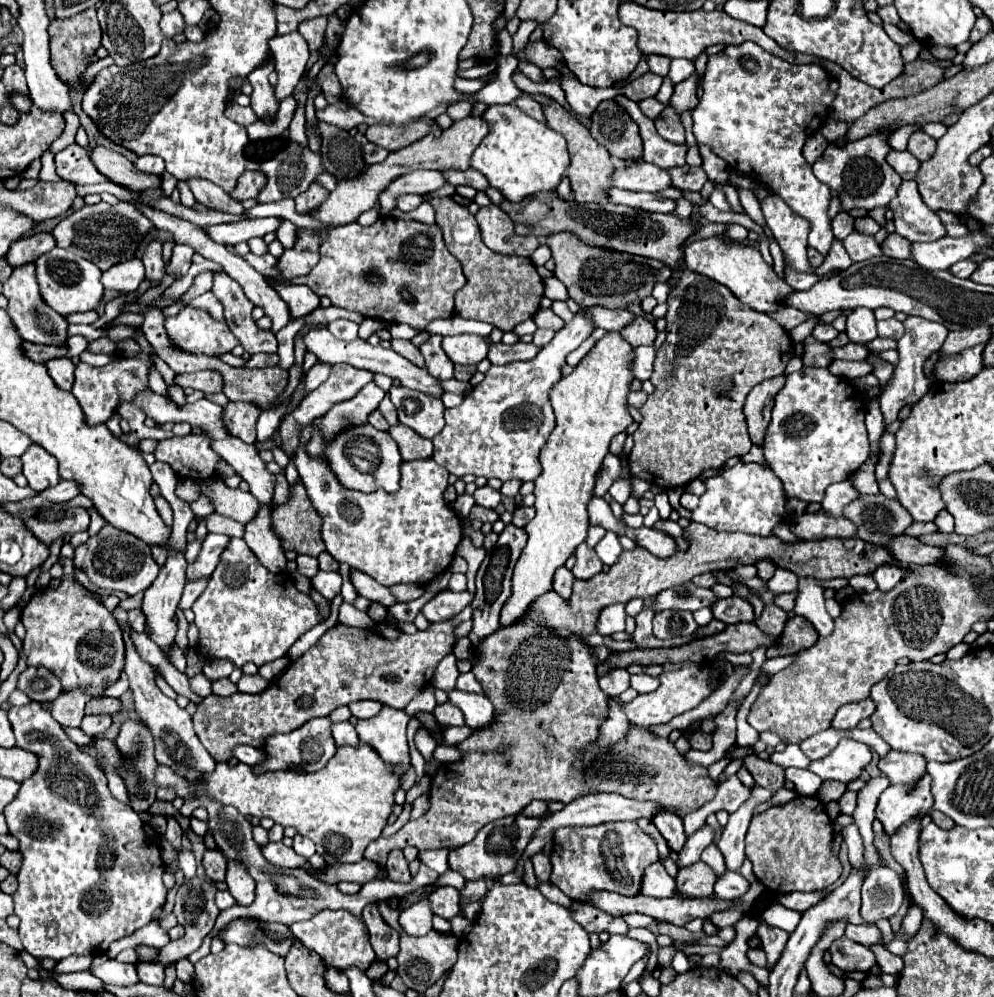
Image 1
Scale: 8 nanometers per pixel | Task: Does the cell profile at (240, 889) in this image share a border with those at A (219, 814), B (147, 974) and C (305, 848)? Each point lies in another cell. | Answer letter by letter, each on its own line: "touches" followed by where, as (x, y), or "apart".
A: touches (251, 879)
B: apart
C: apart

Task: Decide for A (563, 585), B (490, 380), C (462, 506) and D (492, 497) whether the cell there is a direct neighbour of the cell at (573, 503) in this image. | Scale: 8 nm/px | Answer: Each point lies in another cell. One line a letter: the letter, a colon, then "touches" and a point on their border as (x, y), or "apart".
A: touches (554, 575)
B: touches (550, 431)
C: apart
D: apart

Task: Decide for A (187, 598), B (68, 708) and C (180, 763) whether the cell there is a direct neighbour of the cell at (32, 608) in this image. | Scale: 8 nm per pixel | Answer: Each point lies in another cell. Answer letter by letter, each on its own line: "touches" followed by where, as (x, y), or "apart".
A: apart
B: touches (74, 687)
C: touches (122, 638)

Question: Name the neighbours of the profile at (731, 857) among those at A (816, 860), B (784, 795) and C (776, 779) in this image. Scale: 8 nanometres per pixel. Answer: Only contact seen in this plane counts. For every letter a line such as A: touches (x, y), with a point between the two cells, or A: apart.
A: touches (745, 836)
B: touches (762, 803)
C: touches (765, 787)

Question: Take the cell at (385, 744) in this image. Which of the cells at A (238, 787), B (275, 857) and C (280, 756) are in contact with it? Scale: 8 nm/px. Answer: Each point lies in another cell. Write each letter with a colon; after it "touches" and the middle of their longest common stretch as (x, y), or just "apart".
A: touches (381, 756)
B: apart
C: apart

